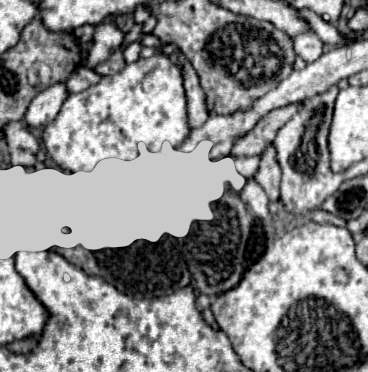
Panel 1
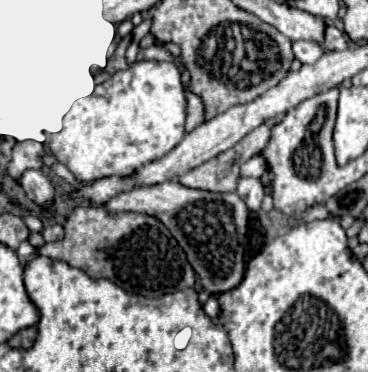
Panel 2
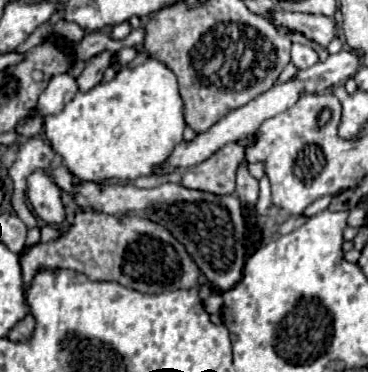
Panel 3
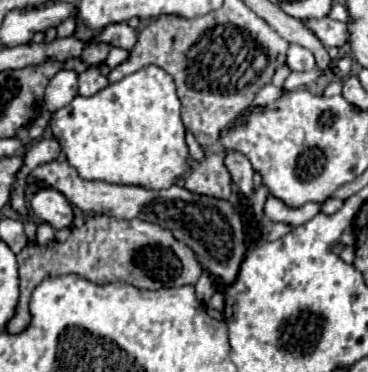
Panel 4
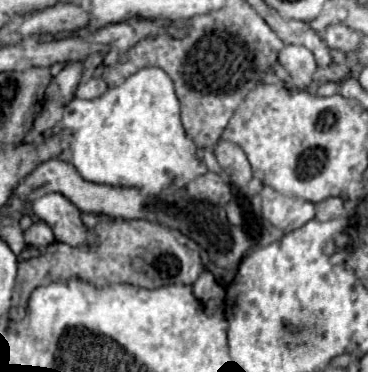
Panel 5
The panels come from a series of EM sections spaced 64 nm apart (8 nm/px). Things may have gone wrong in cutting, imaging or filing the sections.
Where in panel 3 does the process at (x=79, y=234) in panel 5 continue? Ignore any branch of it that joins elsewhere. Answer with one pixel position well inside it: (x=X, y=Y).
(x=44, y=195)

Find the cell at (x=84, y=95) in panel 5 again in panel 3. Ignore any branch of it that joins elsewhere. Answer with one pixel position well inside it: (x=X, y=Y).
(x=94, y=72)

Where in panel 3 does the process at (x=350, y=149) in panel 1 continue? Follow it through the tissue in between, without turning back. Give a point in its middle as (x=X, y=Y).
(x=358, y=108)

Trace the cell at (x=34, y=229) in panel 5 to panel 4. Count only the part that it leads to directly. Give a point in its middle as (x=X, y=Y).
(x=45, y=234)

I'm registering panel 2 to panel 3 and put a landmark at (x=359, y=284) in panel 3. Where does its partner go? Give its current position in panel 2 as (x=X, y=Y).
(x=359, y=284)

